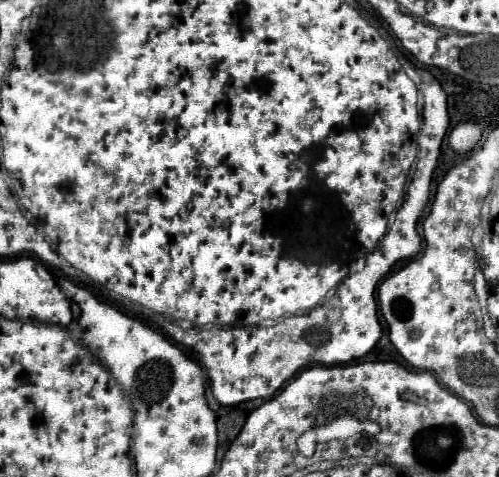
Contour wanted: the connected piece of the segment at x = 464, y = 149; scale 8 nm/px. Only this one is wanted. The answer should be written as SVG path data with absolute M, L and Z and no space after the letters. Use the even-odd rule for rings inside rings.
M463 122L457 124L451 134L449 134L449 146L457 152L457 154L467 154L471 152L481 140L481 130L477 124L473 122Z

